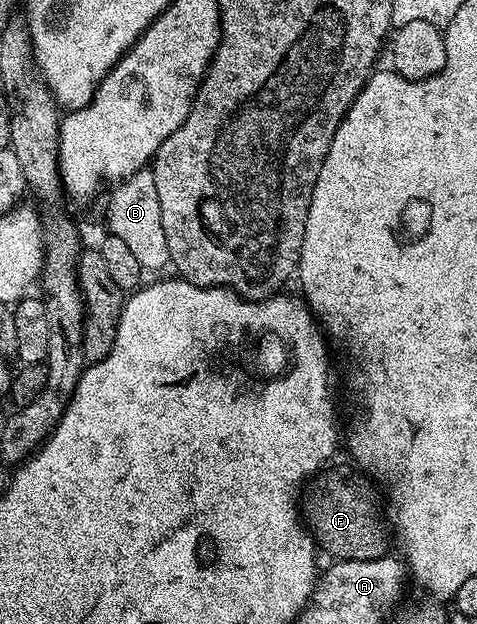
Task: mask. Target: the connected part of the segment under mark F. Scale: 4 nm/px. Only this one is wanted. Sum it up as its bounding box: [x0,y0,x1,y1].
[301,469,389,561]

